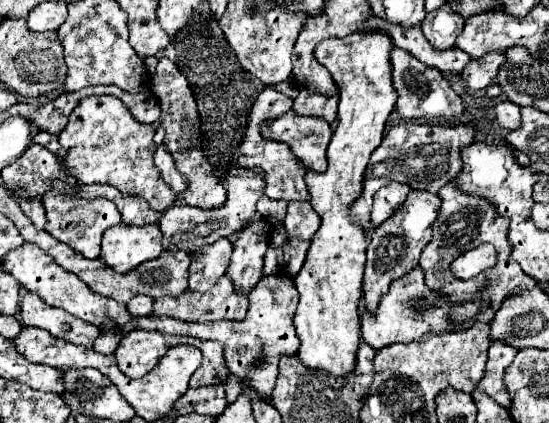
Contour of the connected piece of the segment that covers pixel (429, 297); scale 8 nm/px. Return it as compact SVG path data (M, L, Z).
M415 267L415 271L409 271L403 279L397 279L391 285L389 293L381 299L375 315L369 315L369 313L361 315L361 335L367 345L379 351L391 343L415 341L425 333L455 331L457 323L467 321L479 313L479 303L481 303L479 299L473 299L463 305L453 305L447 297L441 297L435 291L429 291L429 287L423 281L423 269Z

